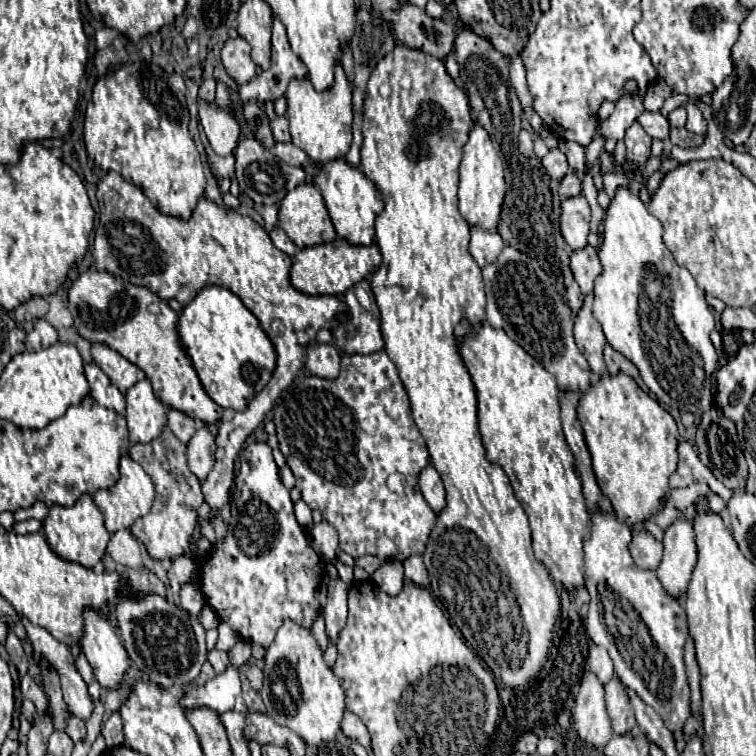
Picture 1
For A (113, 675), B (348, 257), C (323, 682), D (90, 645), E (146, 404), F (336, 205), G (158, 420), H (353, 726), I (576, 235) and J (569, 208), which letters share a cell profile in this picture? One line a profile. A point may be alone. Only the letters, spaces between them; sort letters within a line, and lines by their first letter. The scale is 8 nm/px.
A D
B
C
E G
F
H
I J

